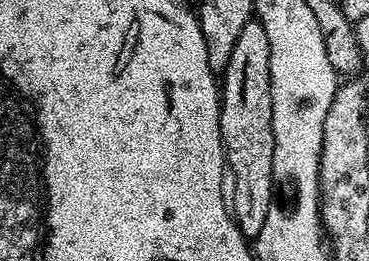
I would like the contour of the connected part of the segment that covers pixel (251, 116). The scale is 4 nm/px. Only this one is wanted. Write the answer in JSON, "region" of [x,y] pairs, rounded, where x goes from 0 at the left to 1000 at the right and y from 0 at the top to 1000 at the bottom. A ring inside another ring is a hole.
{"region":[[[678,73],[648,130],[637,195],[626,195],[626,226],[604,268],[604,307],[593,326],[599,529],[610,552],[610,625],[626,667],[626,812],[667,916],[691,916],[702,885],[713,885],[724,808],[745,785],[732,207],[724,126],[696,73]]]}

